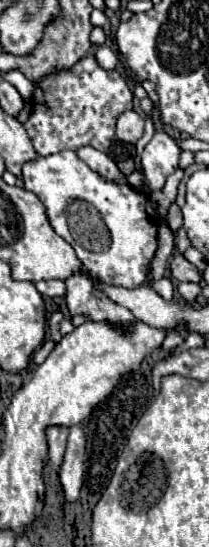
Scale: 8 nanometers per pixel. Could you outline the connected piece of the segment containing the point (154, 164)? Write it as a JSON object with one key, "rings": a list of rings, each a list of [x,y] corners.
{"rings":[[[157,130],[141,156],[145,180],[151,190],[161,190],[165,186],[167,176],[179,166],[179,154],[181,150],[175,140],[167,132]]]}

